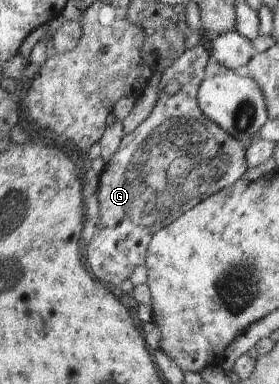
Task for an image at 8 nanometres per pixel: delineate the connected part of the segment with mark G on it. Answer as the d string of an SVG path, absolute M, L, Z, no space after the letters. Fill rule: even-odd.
M199 44L180 54L180 57L163 71L157 79L160 93L152 113L134 131L122 137L118 151L104 164L98 175L98 219L94 225L92 239L86 244L84 261L88 270L100 281L108 281L120 287L122 281L129 279L138 265L145 265L147 248L154 233L192 209L192 206L230 187L248 171L247 149L242 141L226 133L198 107L197 93L200 83L207 77L205 69L210 56L206 48ZM172 81L178 83L180 91L176 95L167 95L163 89Z

